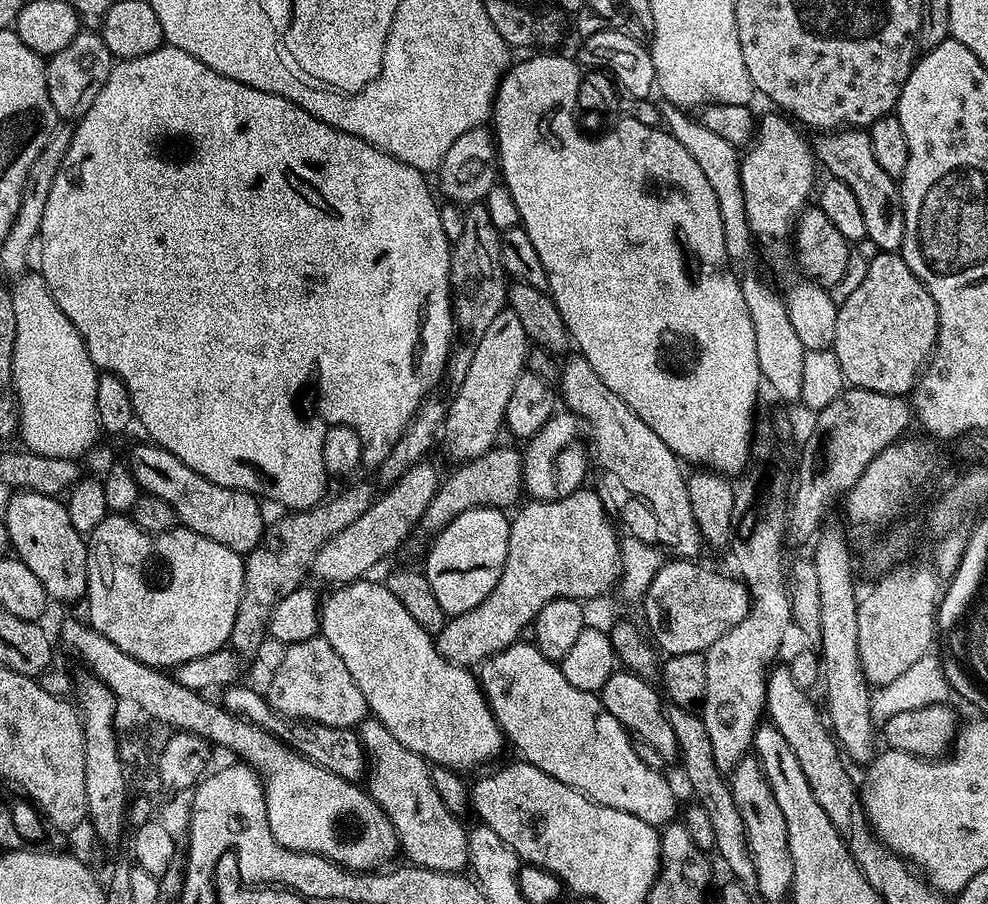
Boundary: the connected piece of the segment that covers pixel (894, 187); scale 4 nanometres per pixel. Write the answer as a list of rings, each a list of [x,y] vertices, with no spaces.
[[[828,130],[823,134],[813,135],[810,143],[812,151],[818,161],[819,167],[828,171],[827,175],[834,180],[846,182],[850,186],[854,198],[858,201],[858,206],[862,210],[862,218],[866,221],[866,240],[873,244],[873,249],[882,252],[899,253],[902,246],[902,234],[904,233],[904,213],[900,211],[900,194],[897,181],[882,166],[878,166],[878,161],[874,159],[874,146],[870,146],[870,138],[864,130]]]

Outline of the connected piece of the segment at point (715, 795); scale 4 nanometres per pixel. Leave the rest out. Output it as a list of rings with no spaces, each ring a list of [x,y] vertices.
[[[675,706],[667,709],[668,721],[674,730],[674,738],[678,738],[678,750],[680,751],[679,763],[684,763],[684,776],[692,787],[695,799],[706,809],[707,816],[714,826],[716,835],[715,851],[720,852],[722,859],[728,863],[728,868],[733,877],[741,884],[755,885],[756,871],[752,855],[748,853],[748,839],[746,838],[746,826],[742,822],[742,814],[732,807],[732,790],[726,783],[725,777],[716,768],[713,755],[713,747],[710,746],[710,737],[706,734],[706,727],[701,717],[695,711]]]

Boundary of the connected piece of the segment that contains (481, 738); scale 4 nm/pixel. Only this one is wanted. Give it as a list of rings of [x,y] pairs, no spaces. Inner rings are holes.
[[[361,578],[350,584],[341,584],[323,597],[320,605],[319,635],[334,646],[338,658],[346,662],[350,678],[358,682],[362,698],[368,703],[368,712],[410,750],[424,757],[429,765],[453,768],[461,774],[468,774],[471,768],[483,769],[487,760],[492,760],[506,748],[504,732],[498,726],[494,714],[488,708],[488,699],[480,689],[475,671],[450,663],[436,648],[436,641],[410,613],[390,594],[383,583],[371,584],[371,579]]]

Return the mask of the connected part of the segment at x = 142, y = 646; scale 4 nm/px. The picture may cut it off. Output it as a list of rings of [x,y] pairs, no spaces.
[[[110,514],[90,533],[86,540],[88,546],[88,604],[87,623],[92,629],[114,642],[118,650],[130,654],[130,658],[138,658],[151,668],[161,670],[175,670],[179,664],[190,662],[194,658],[202,658],[202,654],[214,654],[214,650],[225,647],[231,641],[234,630],[234,618],[238,615],[238,602],[242,598],[244,589],[244,562],[245,557],[239,552],[222,546],[222,542],[214,542],[210,538],[202,538],[202,534],[194,534],[188,528],[177,526],[168,532],[147,532],[132,521],[128,514]]]

